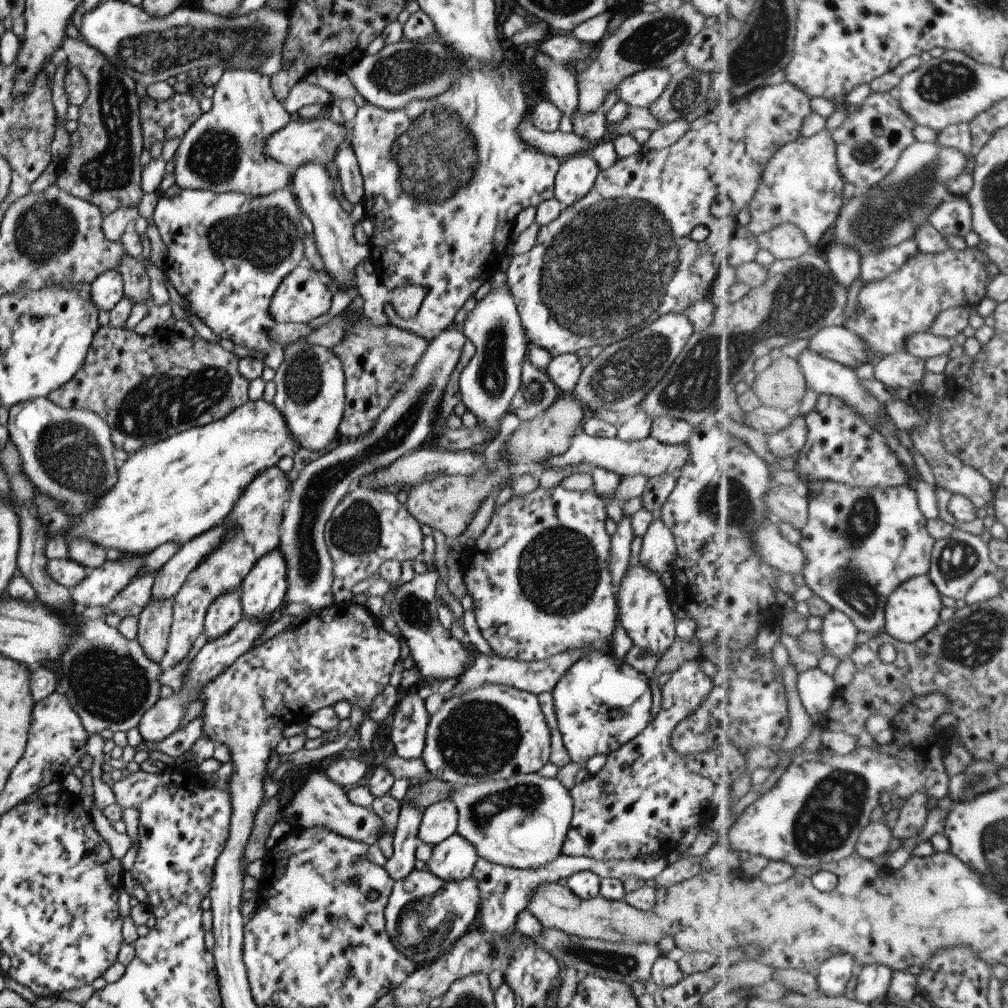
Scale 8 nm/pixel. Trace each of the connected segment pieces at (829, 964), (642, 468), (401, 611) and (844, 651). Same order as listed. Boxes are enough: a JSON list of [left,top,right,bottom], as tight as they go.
[[818,954,856,996],[546,432,690,477],[390,568,476,682],[822,608,861,661]]

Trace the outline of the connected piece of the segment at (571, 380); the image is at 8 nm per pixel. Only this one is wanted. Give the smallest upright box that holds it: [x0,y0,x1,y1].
[547,353,582,393]

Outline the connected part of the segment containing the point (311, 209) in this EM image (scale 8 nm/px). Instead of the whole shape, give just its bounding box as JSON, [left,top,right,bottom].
[290,164,371,291]

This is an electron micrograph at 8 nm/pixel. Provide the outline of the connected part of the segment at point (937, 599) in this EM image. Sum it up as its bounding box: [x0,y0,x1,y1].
[886,575,945,643]

